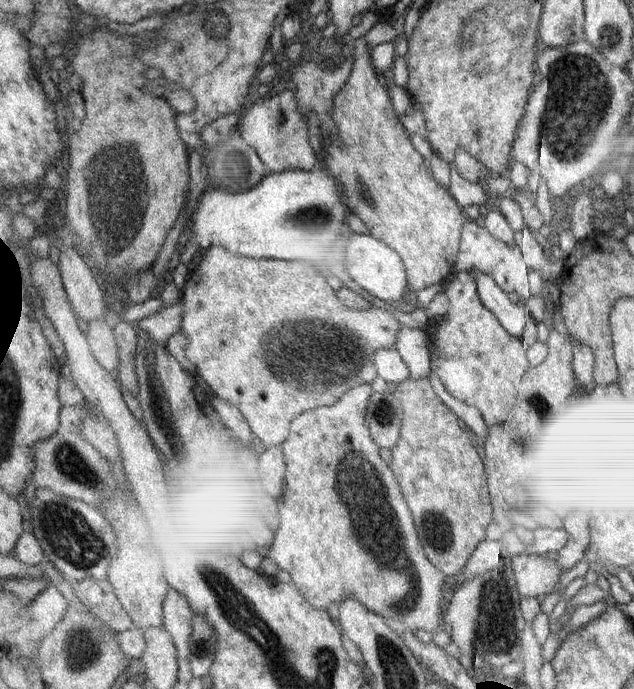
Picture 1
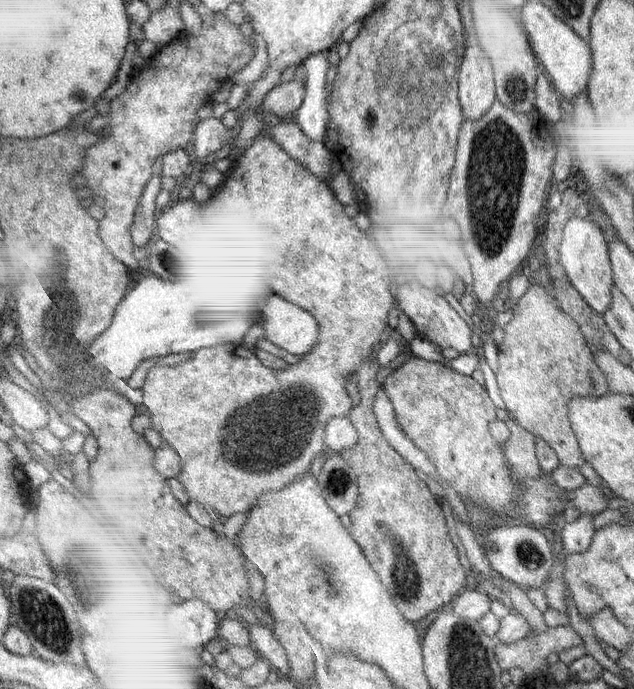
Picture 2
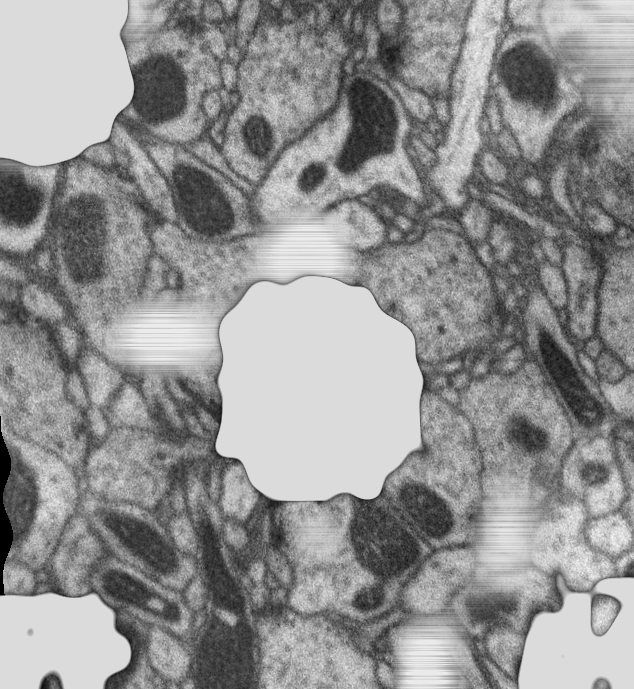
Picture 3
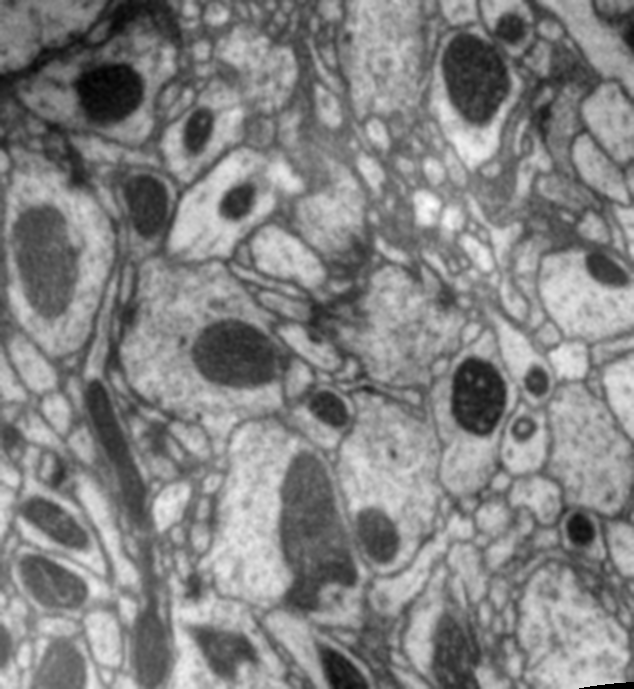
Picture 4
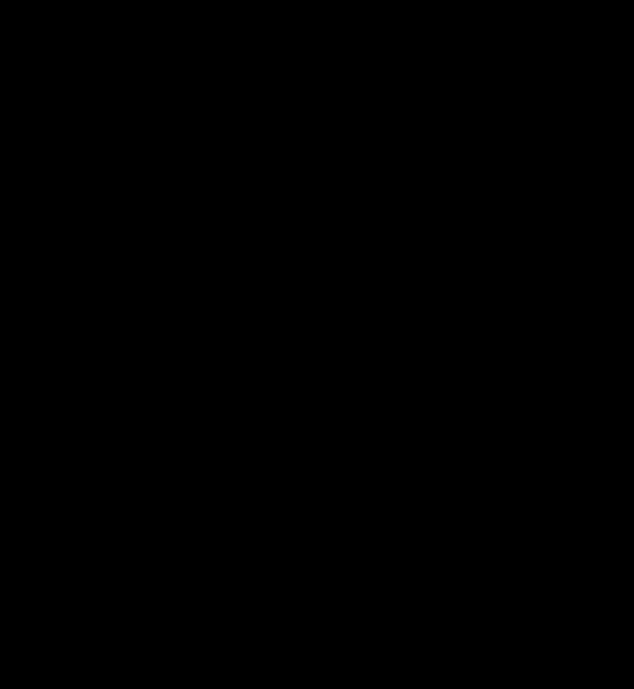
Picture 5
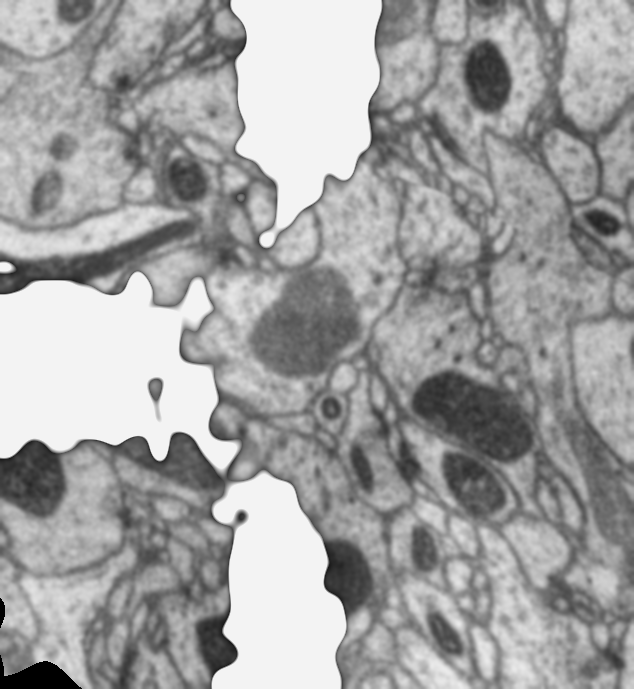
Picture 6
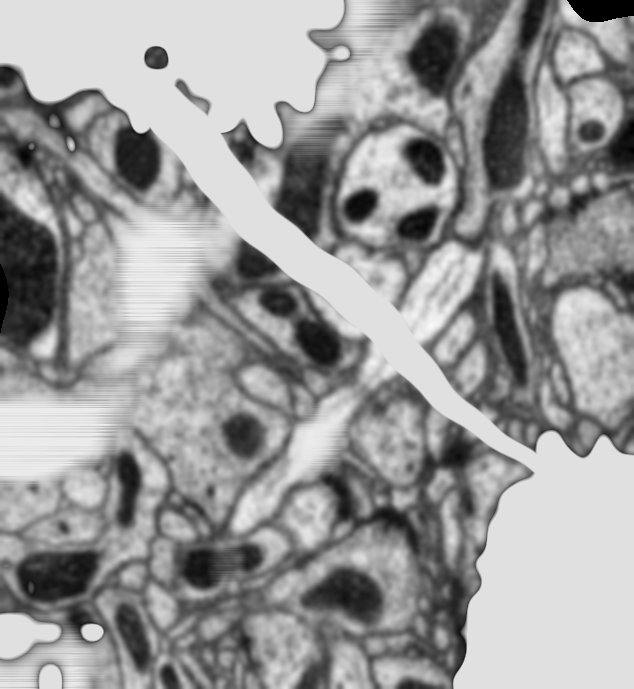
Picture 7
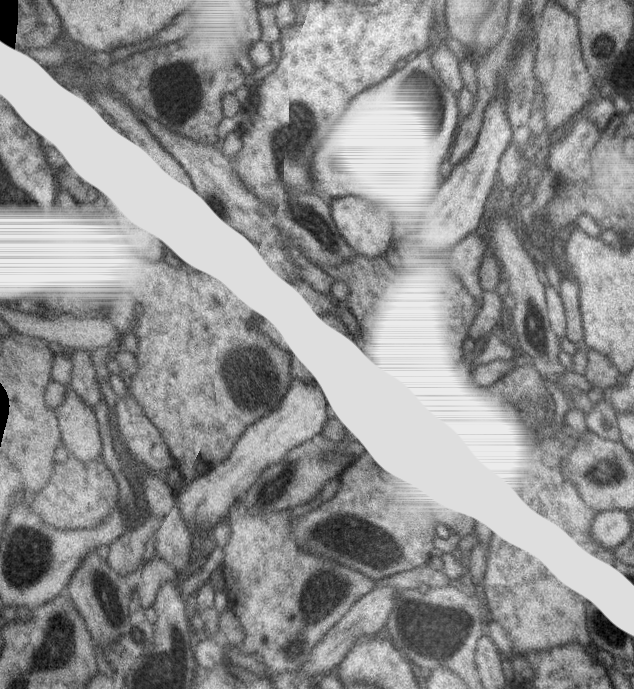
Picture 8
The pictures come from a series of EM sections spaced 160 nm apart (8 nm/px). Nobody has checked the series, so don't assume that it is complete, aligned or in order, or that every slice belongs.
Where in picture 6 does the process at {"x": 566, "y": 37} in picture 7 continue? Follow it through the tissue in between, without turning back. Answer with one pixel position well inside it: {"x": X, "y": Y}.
{"x": 452, "y": 20}

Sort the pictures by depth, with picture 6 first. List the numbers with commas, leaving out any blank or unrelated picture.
6, 2, 1, 4, 3, 8, 7

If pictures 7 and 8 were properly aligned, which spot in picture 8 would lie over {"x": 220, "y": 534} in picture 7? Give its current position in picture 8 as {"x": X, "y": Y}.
{"x": 218, "y": 481}

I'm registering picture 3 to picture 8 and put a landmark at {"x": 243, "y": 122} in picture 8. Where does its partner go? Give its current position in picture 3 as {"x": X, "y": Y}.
{"x": 223, "y": 120}

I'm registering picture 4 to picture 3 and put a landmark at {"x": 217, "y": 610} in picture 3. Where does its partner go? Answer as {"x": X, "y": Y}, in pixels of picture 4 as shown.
{"x": 144, "y": 598}

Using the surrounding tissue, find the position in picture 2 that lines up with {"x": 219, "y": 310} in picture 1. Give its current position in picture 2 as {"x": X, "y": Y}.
{"x": 164, "y": 405}

